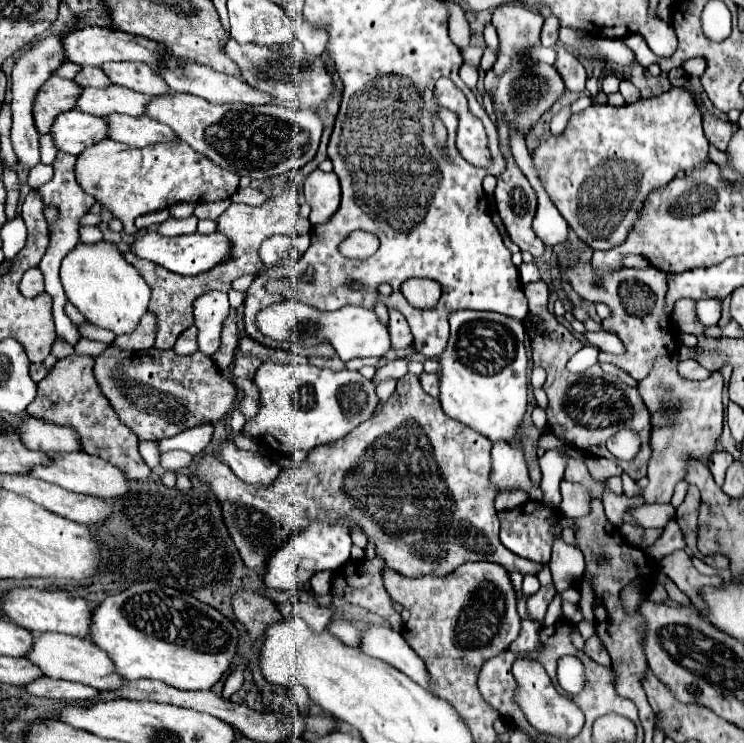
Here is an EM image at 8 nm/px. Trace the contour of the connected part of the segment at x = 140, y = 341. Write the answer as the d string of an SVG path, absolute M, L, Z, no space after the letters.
M151 312L143 314L143 318L139 320L139 326L137 330L133 330L131 334L123 334L123 336L117 336L113 340L113 346L115 348L123 348L123 350L129 350L129 352L137 352L137 350L147 350L153 346L155 342L155 316Z

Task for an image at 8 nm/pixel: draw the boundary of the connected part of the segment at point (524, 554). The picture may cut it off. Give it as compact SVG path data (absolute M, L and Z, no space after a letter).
M529 500L513 510L505 510L505 512L499 512L499 522L501 522L501 542L505 548L509 548L513 554L521 556L521 558L527 558L527 560L533 560L533 562L549 562L549 554L551 554L551 546L553 546L553 540L555 538L561 538L561 518L563 514L555 508L549 508L541 502L535 502L535 500Z

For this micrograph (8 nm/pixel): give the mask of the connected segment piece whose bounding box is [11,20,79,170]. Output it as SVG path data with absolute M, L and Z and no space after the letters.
M75 20L73 26L67 26L65 32L57 32L53 36L47 36L39 40L31 50L27 50L13 66L11 72L11 92L13 92L13 102L11 102L11 112L13 112L13 128L11 128L11 140L13 140L13 150L19 158L19 162L29 170L39 162L39 132L35 130L35 120L33 120L33 102L37 90L47 82L49 76L67 60L63 54L63 38L71 30L79 28L79 20Z

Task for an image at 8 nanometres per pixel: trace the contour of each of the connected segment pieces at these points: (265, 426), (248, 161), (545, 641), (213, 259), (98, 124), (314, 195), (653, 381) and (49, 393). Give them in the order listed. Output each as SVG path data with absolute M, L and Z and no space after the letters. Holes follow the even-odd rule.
M265 362L255 372L255 384L261 392L263 406L259 408L259 414L245 424L243 434L249 438L263 438L271 434L287 452L309 452L317 446L337 442L337 438L345 438L361 422L373 416L379 402L373 380L365 380L359 372L333 372L311 364L291 366Z
M167 94L151 98L147 116L173 128L193 150L217 166L249 178L271 178L281 172L303 168L317 154L323 122L313 110L285 108L275 104L211 104L191 94Z
M559 620L557 624L553 624L549 628L541 628L541 632L539 632L541 650L533 654L533 658L543 664L543 668L547 670L547 674L551 678L551 682L555 684L555 688L561 694L565 694L565 692L557 682L557 674L555 674L557 660L561 656L567 656L567 654L579 656L579 650L571 644L569 636L571 636L571 622L567 622L567 620Z
M219 230L213 234L191 232L191 234L181 234L175 238L165 238L165 236L159 236L157 232L141 232L141 234L137 234L137 240L131 248L137 256L151 260L151 262L167 268L169 272L175 272L181 276L203 274L203 272L207 272L207 270L215 268L217 264L223 264L231 258L231 240Z
M71 110L59 114L51 128L51 138L59 150L79 156L87 146L93 146L107 136L107 122L99 116Z
M319 168L311 172L305 180L305 200L311 206L309 222L313 226L327 222L341 202L341 186L335 172L321 172Z
M667 356L659 358L647 378L639 382L639 394L643 396L647 408L651 410L653 418L653 432L651 432L651 444L653 444L653 456L649 460L649 486L641 492L647 504L665 504L673 496L673 488L679 480L683 480L683 474L687 472L687 462L691 458L701 460L707 464L709 456L715 452L715 442L721 436L721 422L723 422L723 404L721 404L721 390L723 390L723 376L721 372L711 372L707 380L695 382L685 380L677 374L677 358ZM655 390L663 390L663 394L669 394L667 398L657 400ZM663 400L677 400L679 410L671 414L669 424L659 426L659 406L665 406Z
M71 354L59 360L51 374L37 384L37 396L27 406L27 414L59 424L75 428L81 434L83 450L91 456L99 456L125 472L129 480L147 480L151 476L151 468L143 462L139 454L139 438L117 418L107 398L101 394L101 388L93 376L95 356Z

